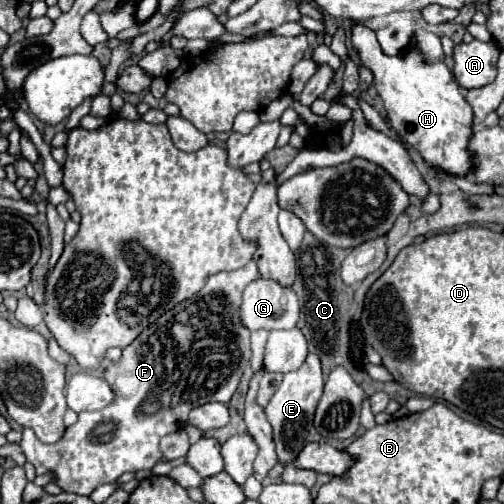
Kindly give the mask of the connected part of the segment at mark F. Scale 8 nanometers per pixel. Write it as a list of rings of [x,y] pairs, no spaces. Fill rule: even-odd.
[[[248,262],[246,266],[232,272],[218,272],[208,278],[206,286],[190,300],[184,300],[164,316],[160,316],[154,324],[150,324],[132,344],[122,350],[122,358],[106,366],[102,378],[114,388],[114,404],[98,410],[84,412],[78,416],[78,422],[66,428],[62,440],[54,444],[42,444],[32,428],[22,430],[22,450],[28,462],[34,464],[36,474],[54,474],[54,482],[70,494],[90,496],[100,484],[114,484],[124,472],[150,470],[160,458],[158,442],[162,436],[184,428],[188,420],[188,412],[206,402],[230,402],[232,394],[238,388],[240,376],[250,360],[250,330],[242,326],[238,306],[242,300],[242,290],[248,282],[258,278],[256,262]],[[182,324],[184,330],[196,332],[198,338],[184,338],[184,346],[180,340],[172,340],[172,326]]]

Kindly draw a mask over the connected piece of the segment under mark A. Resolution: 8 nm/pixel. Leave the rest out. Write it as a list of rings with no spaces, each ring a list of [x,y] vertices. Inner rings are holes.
[[[472,40],[470,44],[456,44],[454,46],[454,78],[460,88],[470,90],[470,88],[482,88],[490,82],[494,82],[496,76],[496,62],[498,62],[500,50],[492,42],[480,42]]]

